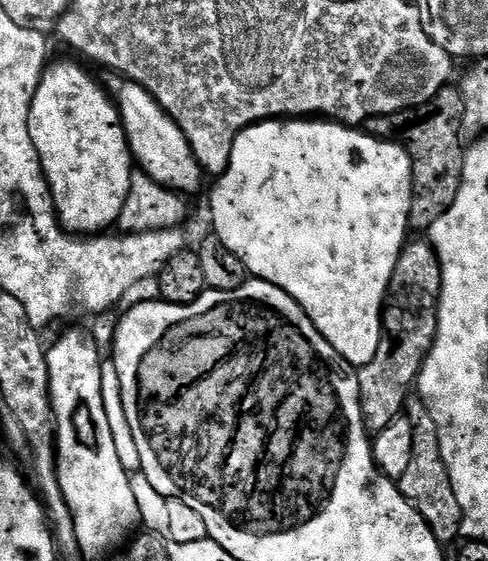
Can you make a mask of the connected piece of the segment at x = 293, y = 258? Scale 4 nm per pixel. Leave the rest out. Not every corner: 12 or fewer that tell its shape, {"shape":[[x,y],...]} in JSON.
{"shape":[[323,117],[240,131],[211,230],[359,369],[412,162]]}

